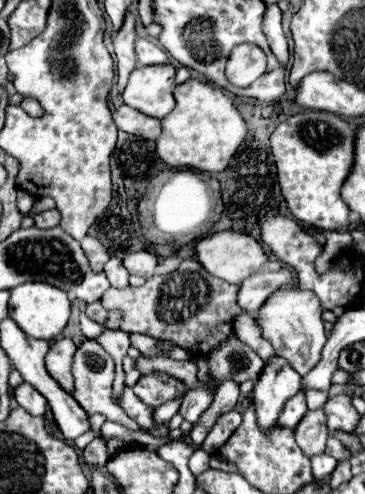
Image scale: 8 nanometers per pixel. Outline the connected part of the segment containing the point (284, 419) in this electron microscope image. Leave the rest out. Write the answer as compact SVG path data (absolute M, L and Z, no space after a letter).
M299 390L299 394L295 394L293 398L289 398L289 402L285 402L283 410L281 410L281 426L287 426L287 428L295 428L297 422L305 416L307 412L307 404L305 404L305 392Z

